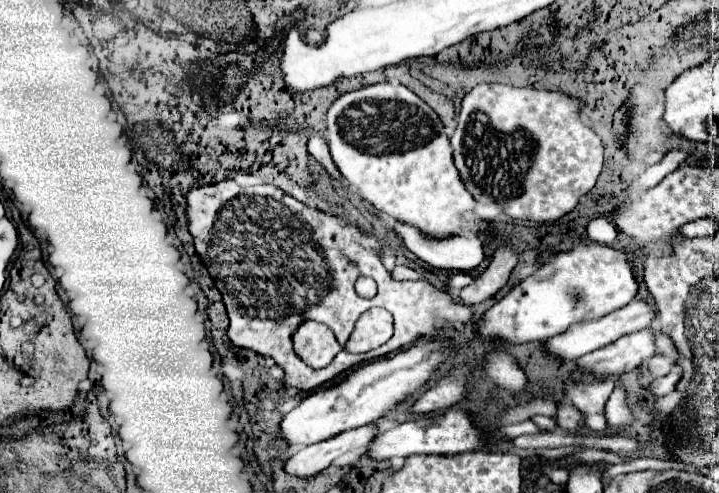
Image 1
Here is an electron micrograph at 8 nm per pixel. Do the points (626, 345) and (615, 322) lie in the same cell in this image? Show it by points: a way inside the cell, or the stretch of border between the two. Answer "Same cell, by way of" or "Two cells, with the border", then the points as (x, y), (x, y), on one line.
Two cells, with the border (577, 361), (581, 356), (611, 344), (611, 342), (615, 342), (621, 336), (653, 327)

